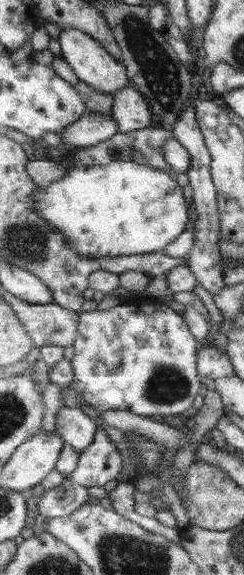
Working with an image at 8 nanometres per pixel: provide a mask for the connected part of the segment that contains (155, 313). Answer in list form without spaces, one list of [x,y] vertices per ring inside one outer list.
[[[133,299],[133,303],[121,303],[105,310],[79,310],[70,362],[72,380],[67,386],[98,411],[130,411],[146,418],[151,415],[179,415],[192,407],[200,386],[195,363],[198,346],[181,315],[163,302]]]

